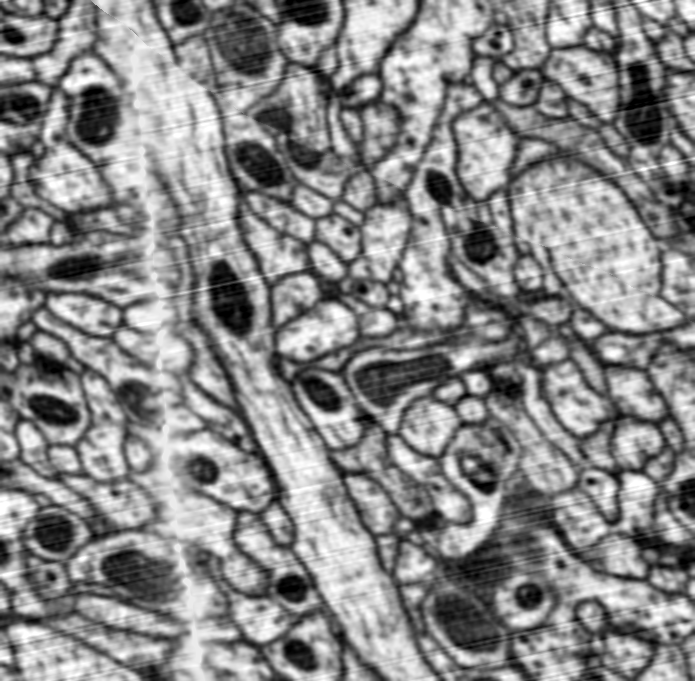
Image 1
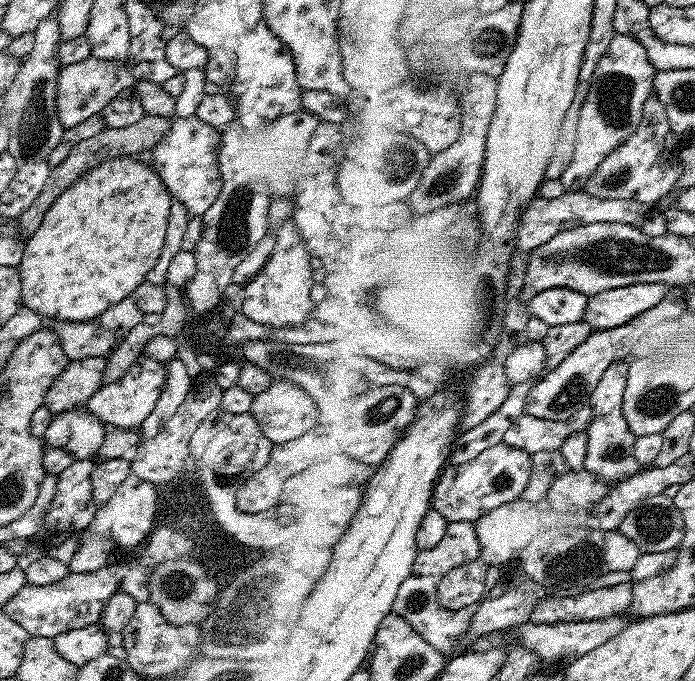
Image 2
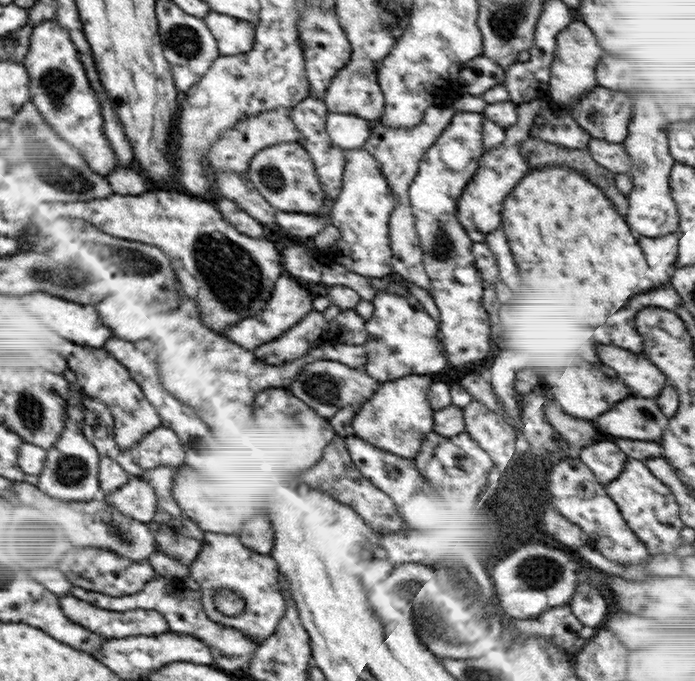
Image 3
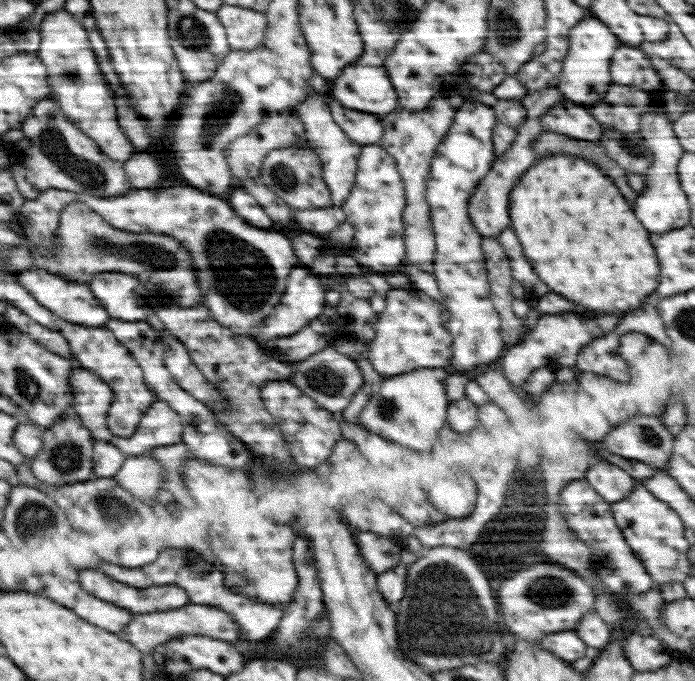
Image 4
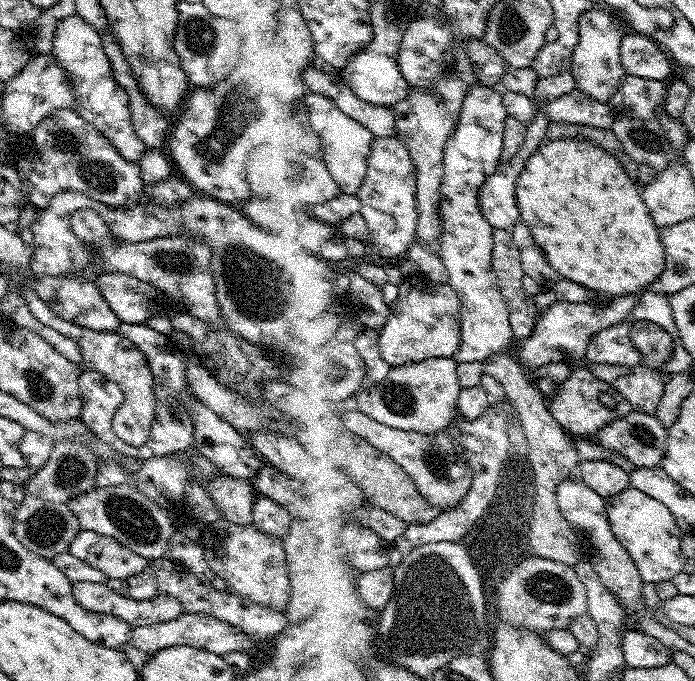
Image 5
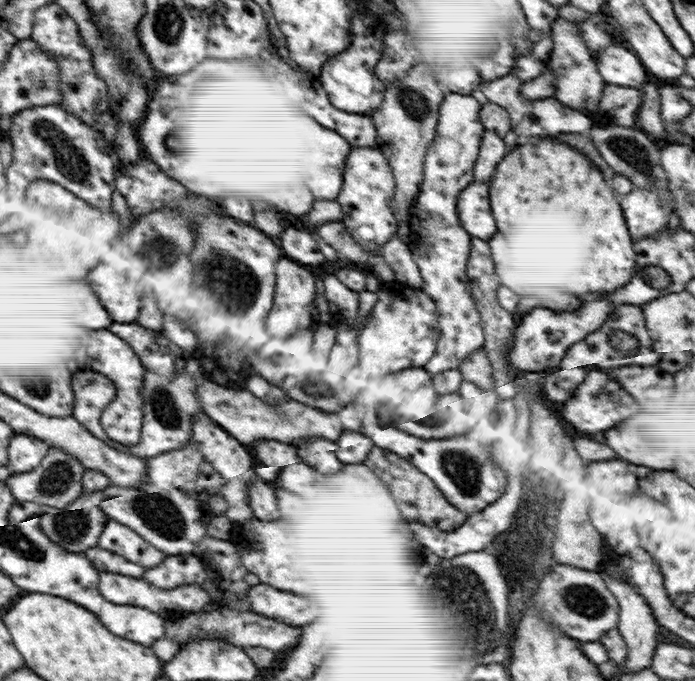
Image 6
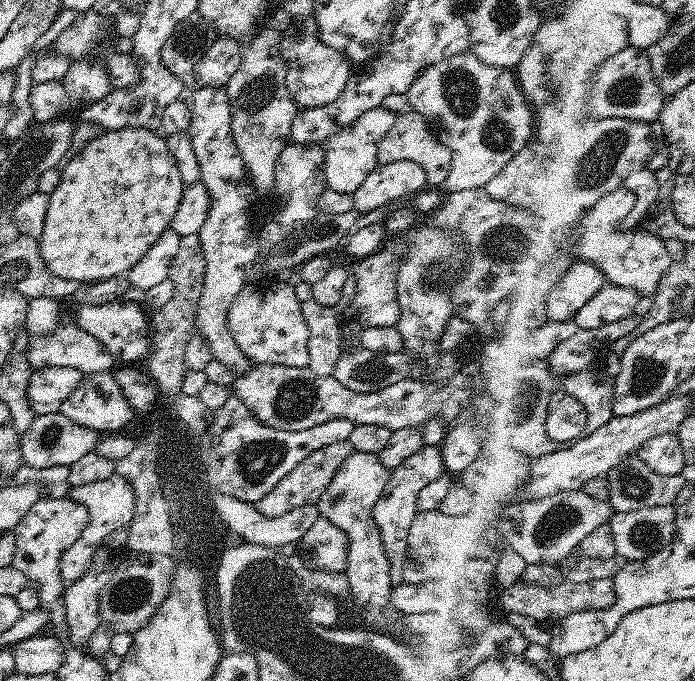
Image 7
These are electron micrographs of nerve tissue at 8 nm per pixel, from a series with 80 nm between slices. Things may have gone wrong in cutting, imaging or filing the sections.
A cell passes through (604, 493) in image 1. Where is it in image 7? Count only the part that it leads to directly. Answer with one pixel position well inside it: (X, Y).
(91, 468)

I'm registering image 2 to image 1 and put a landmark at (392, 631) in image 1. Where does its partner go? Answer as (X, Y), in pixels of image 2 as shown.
(315, 643)

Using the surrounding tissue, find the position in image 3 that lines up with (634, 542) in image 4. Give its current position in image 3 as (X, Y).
(632, 522)

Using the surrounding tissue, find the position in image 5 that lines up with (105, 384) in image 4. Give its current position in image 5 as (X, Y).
(115, 389)

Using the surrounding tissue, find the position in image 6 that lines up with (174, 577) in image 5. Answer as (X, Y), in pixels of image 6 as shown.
(199, 570)

